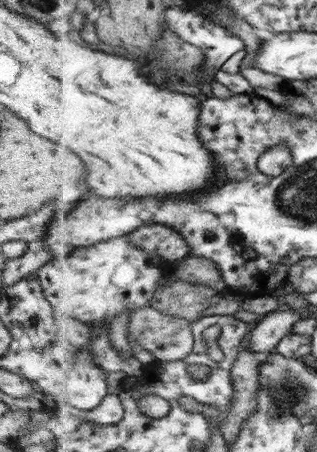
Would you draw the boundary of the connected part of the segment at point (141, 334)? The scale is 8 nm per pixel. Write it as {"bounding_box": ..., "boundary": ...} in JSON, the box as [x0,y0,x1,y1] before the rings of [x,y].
{"bounding_box":[127,306,195,362],"boundary":[[[146,306],[131,312],[127,327],[127,335],[130,340],[135,340],[144,349],[148,350],[157,360],[174,362],[182,360],[192,354],[195,347],[192,322],[183,315],[169,315],[158,309]]]}

